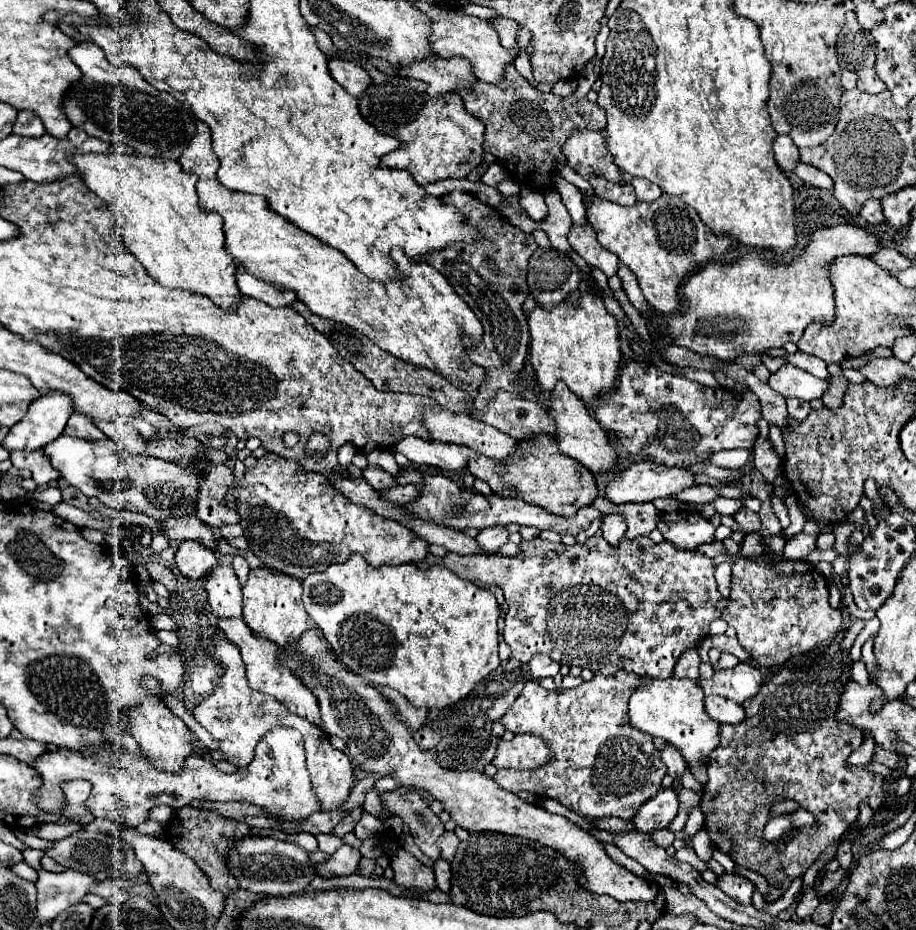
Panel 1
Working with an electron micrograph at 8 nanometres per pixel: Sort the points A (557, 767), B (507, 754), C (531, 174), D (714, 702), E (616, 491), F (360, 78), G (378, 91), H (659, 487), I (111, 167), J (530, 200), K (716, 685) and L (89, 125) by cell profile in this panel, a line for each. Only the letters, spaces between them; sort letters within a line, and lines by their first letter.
A
B
C
D
E H
F
G
I
J
K
L

